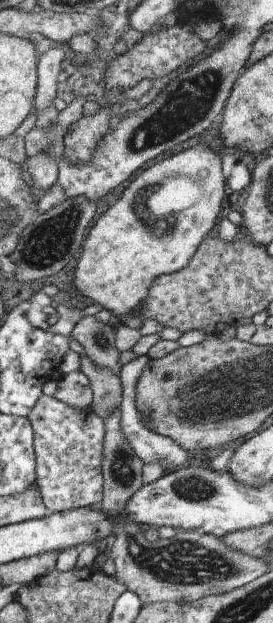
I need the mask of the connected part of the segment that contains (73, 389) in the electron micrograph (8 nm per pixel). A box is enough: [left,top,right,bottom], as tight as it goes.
[55,370,93,410]

